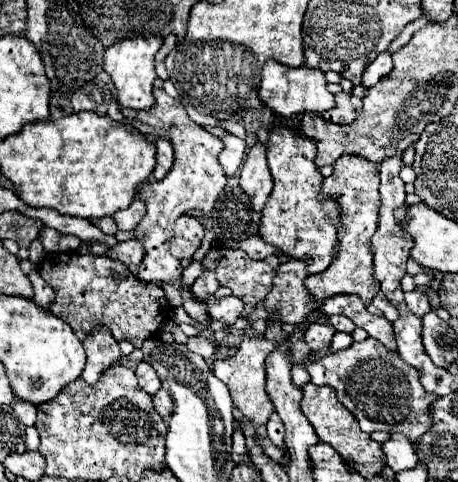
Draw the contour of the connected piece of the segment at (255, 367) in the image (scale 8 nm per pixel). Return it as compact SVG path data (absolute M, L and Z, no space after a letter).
M246 338L242 340L242 344L238 346L238 352L230 358L224 358L224 360L216 360L214 366L212 366L212 372L224 382L228 384L228 390L232 394L232 402L234 406L238 406L238 410L242 414L248 416L248 420L258 428L258 438L262 440L262 446L266 448L266 454L280 466L284 466L284 456L286 452L278 446L274 446L270 442L270 438L266 436L266 422L270 418L270 414L274 412L274 406L264 390L264 384L266 384L266 368L264 368L264 360L268 358L270 352L274 352L276 348L276 342L268 340L268 338Z

